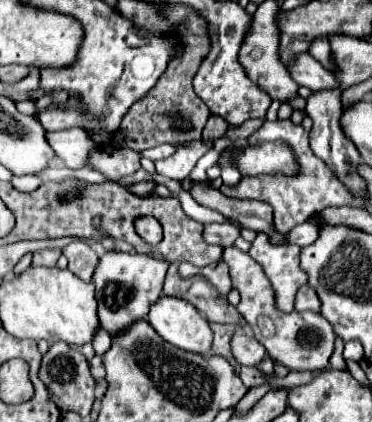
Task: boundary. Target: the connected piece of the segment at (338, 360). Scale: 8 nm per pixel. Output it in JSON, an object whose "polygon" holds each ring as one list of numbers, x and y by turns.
{"polygon":[[337,336,337,340,335,340,335,350,333,350,333,356,331,356,331,366,333,366,333,368,337,368,337,370,345,370,343,346,345,346,345,342,341,342,341,338]]}

